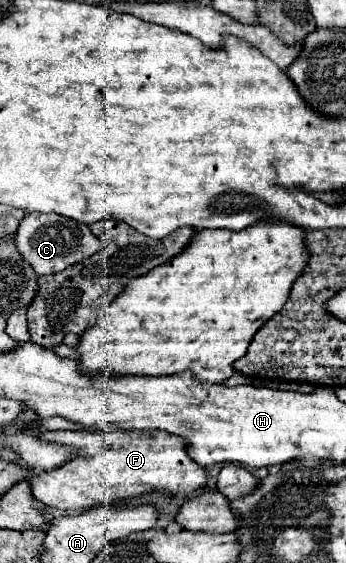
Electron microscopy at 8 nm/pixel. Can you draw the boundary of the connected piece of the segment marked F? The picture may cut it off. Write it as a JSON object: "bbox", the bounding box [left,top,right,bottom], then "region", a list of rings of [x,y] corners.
{"bbox":[31,431,205,511],"region":[[[45,431],[39,435],[49,443],[63,443],[77,451],[77,457],[63,467],[31,475],[31,495],[45,507],[75,511],[91,509],[101,503],[139,497],[153,489],[165,489],[175,497],[189,497],[205,483],[205,469],[183,451],[185,443],[167,433],[91,433],[91,431]]]}

